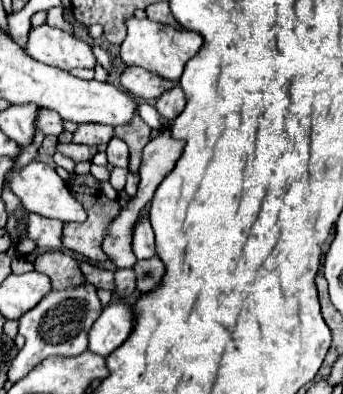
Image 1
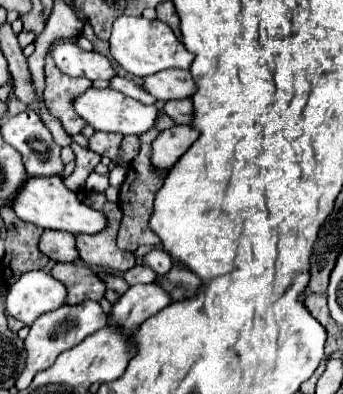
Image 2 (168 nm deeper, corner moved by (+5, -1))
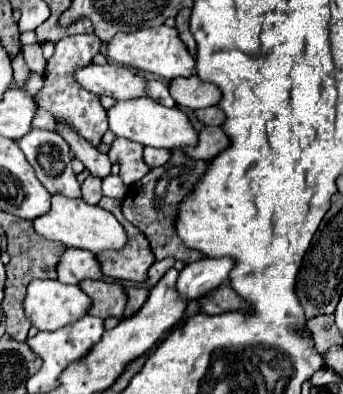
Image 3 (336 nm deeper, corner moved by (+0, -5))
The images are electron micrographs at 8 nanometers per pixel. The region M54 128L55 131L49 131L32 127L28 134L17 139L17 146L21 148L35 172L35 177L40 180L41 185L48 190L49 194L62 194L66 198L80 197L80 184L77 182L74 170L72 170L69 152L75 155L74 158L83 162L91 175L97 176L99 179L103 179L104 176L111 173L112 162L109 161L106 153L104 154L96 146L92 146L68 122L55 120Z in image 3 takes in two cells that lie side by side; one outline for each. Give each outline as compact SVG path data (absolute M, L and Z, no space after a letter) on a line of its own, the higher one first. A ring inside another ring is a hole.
M55 120L54 128L56 134L59 134L61 139L69 145L70 152L75 155L74 158L83 162L91 175L103 179L111 173L112 162L109 161L107 154L100 152L96 146L86 141L77 133L74 126L69 125L68 122Z
M32 127L28 134L17 139L17 146L25 154L25 158L35 172L35 177L40 180L41 185L48 190L49 194L62 194L66 198L81 196L80 184L77 182L75 172L71 167L69 145L61 139L59 134L56 134L56 131Z

